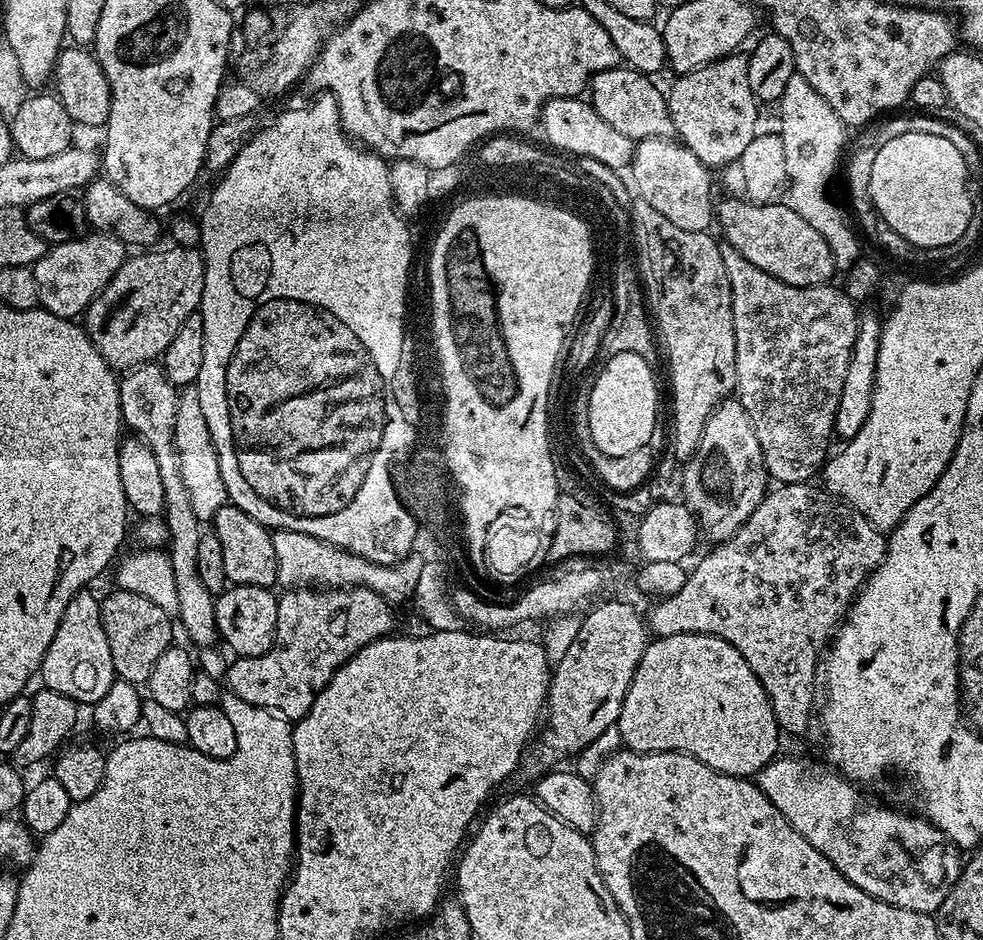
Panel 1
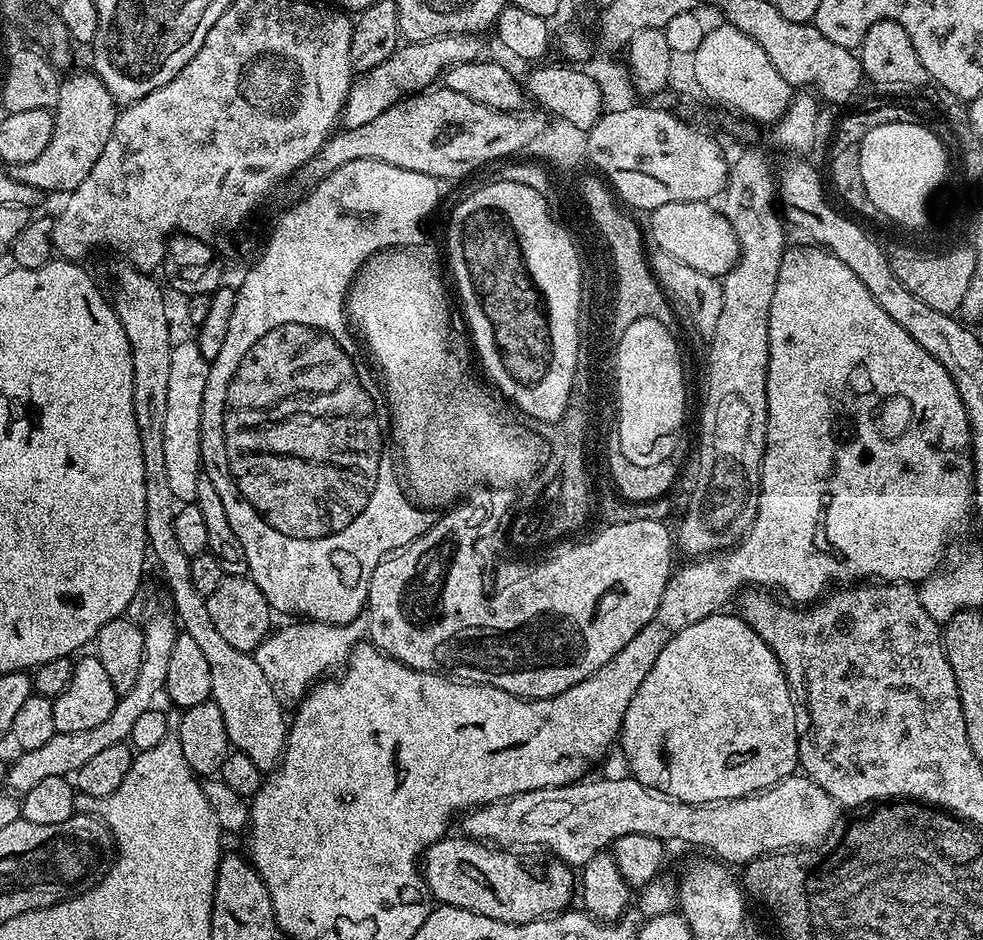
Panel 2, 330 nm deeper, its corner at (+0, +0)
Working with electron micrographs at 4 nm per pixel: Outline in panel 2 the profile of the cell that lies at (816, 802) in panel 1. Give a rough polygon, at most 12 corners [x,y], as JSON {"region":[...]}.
{"region":[[803,774],[687,804],[585,778],[474,808],[463,835],[582,866],[626,834],[725,865],[816,850],[842,809]]}

